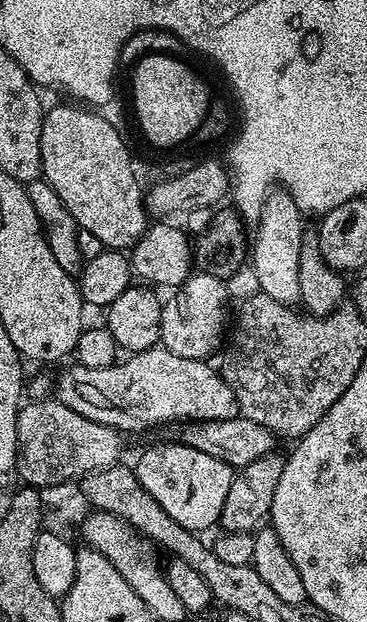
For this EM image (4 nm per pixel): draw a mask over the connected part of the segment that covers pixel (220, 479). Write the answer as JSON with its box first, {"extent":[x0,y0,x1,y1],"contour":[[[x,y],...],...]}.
{"extent":[134,444,234,534],"contour":[[[171,444],[152,445],[134,461],[136,478],[146,491],[150,491],[158,507],[162,507],[162,511],[174,519],[174,523],[182,523],[182,527],[191,533],[199,534],[204,531],[200,529],[208,529],[219,522],[234,470],[222,459],[206,455],[206,451],[198,451],[189,445]]]}

